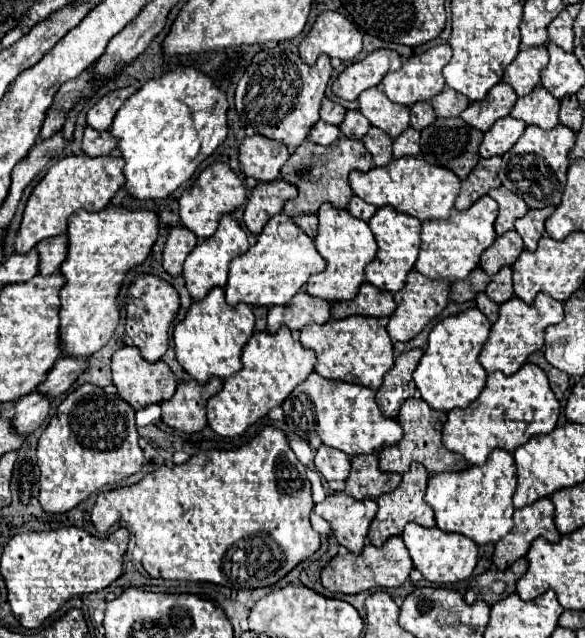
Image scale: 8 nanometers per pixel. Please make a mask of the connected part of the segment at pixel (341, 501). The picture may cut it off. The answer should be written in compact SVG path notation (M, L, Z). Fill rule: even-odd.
M333 492L315 504L313 510L331 524L337 542L357 554L365 546L369 524L377 514L377 502L355 500L345 492Z

